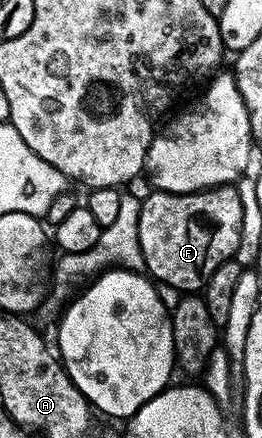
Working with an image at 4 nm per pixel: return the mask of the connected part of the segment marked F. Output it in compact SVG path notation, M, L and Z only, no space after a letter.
M236 186L213 187L210 191L196 191L190 195L176 195L154 189L147 198L141 200L139 213L139 245L142 246L144 270L158 284L181 291L177 293L197 293L227 260L234 258L239 249L240 231L243 225L243 207Z

